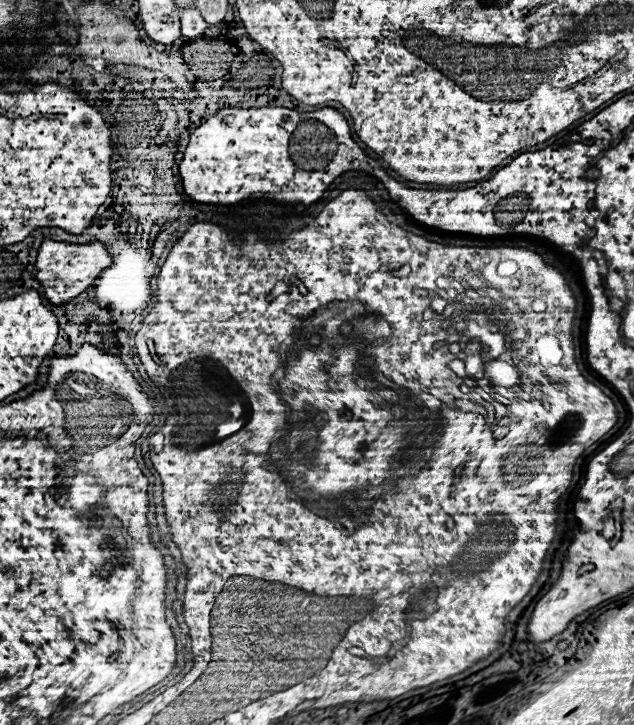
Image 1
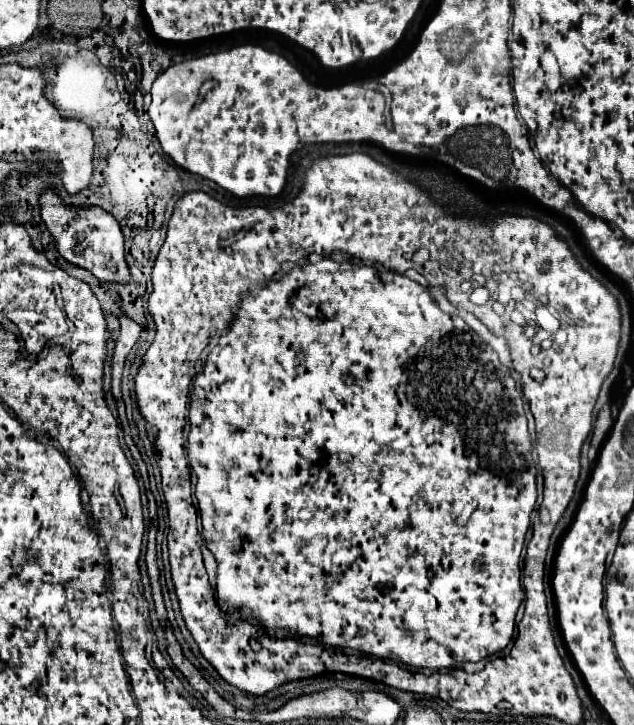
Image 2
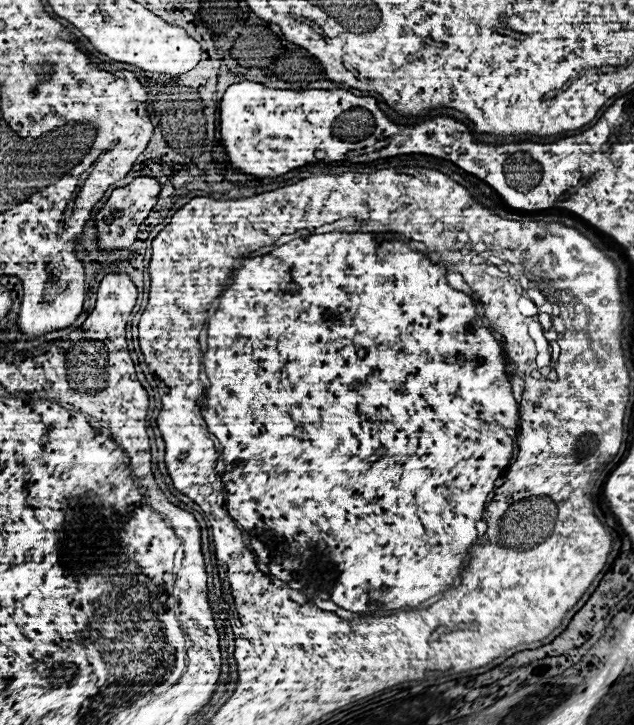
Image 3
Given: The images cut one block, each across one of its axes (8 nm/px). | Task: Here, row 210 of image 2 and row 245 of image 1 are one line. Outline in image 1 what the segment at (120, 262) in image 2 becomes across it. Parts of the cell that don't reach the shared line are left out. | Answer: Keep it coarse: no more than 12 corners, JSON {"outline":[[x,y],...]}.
{"outline":[[46,238],[34,272],[60,306],[92,286],[112,256],[100,240]]}

